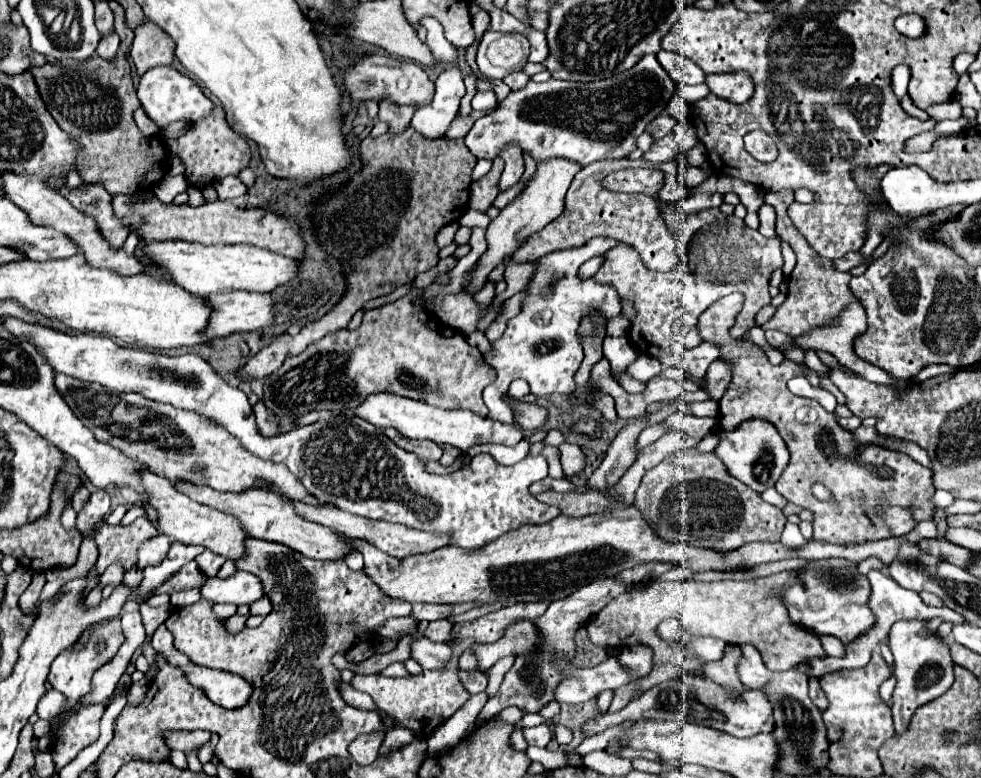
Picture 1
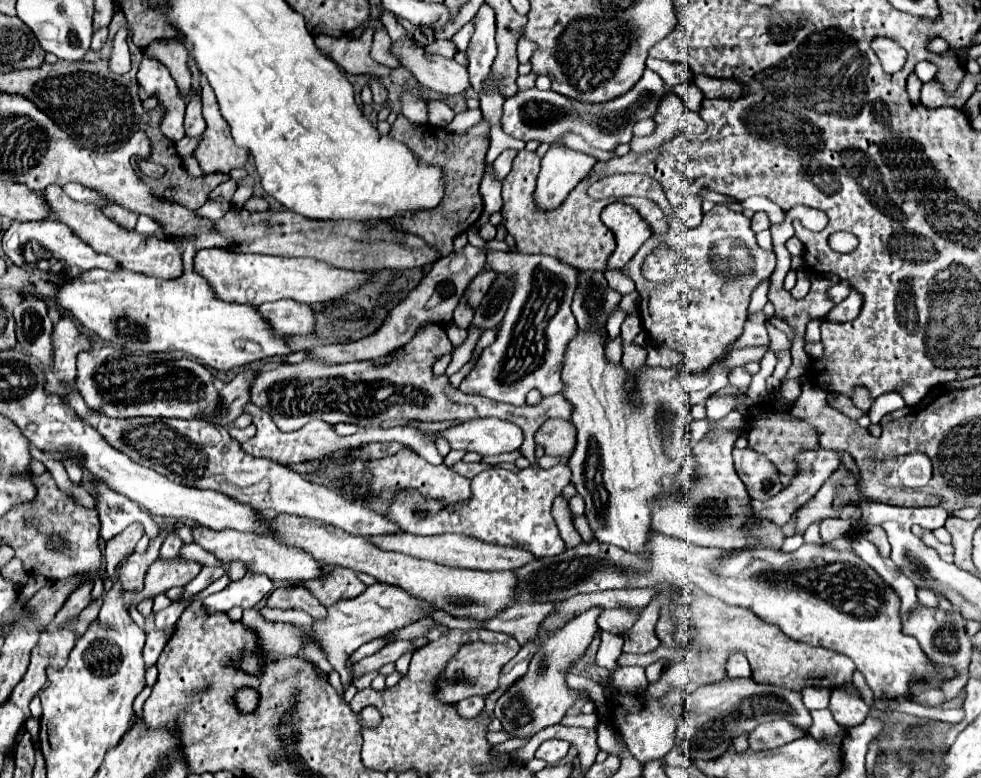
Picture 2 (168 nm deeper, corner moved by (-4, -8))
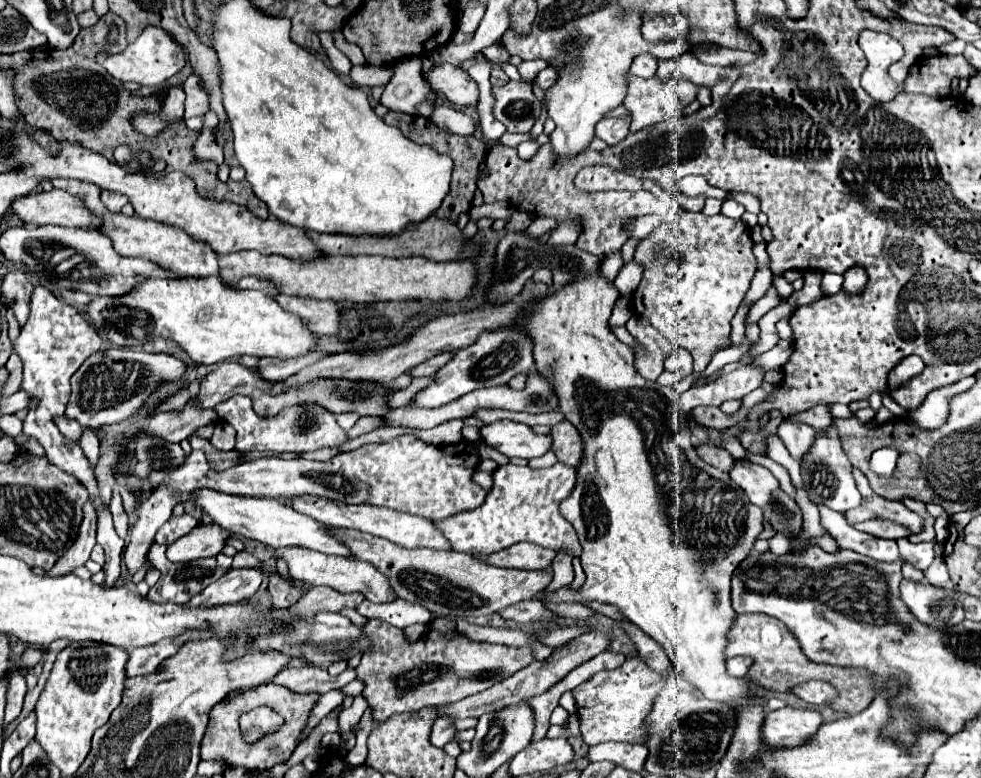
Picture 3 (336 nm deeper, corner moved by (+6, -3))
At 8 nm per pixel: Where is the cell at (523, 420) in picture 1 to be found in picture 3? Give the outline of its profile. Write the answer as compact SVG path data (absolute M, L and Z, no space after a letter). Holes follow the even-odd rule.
M567 419L555 423L551 427L551 437L551 451L557 455L557 459L565 465L577 467L577 463L581 461L581 437L573 423L569 423Z

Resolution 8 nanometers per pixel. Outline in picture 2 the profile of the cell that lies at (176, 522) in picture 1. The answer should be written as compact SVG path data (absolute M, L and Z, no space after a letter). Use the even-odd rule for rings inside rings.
M197 526L193 530L195 534L195 542L199 546L203 546L205 550L213 552L217 558L221 558L227 564L241 560L247 564L249 572L261 572L267 574L271 580L289 580L289 582L307 582L307 580L315 580L315 578L323 578L327 576L327 572L331 572L329 564L323 564L319 560L315 560L313 556L309 556L307 552L303 552L301 548L295 546L287 546L279 540L275 540L273 536L255 536L255 534L247 534L247 532L235 532L235 530L211 530L211 528L203 528Z

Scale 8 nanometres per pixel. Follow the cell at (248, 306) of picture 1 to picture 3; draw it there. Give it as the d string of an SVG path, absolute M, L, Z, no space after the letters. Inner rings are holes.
M275 295L273 297L287 313L299 315L313 335L335 335L339 331L339 307L335 301L317 301L305 297Z

